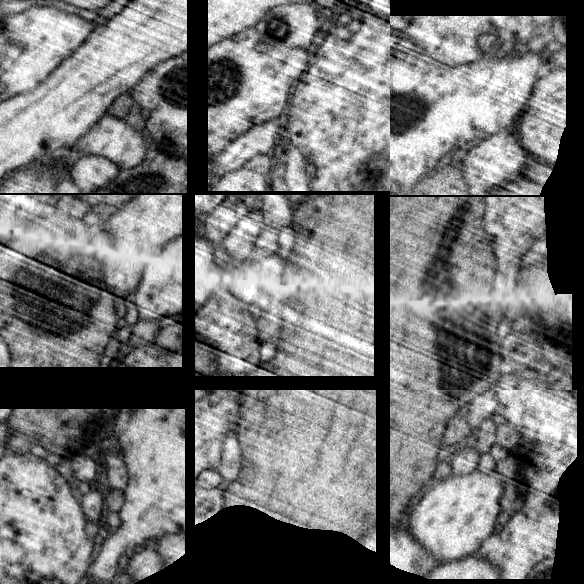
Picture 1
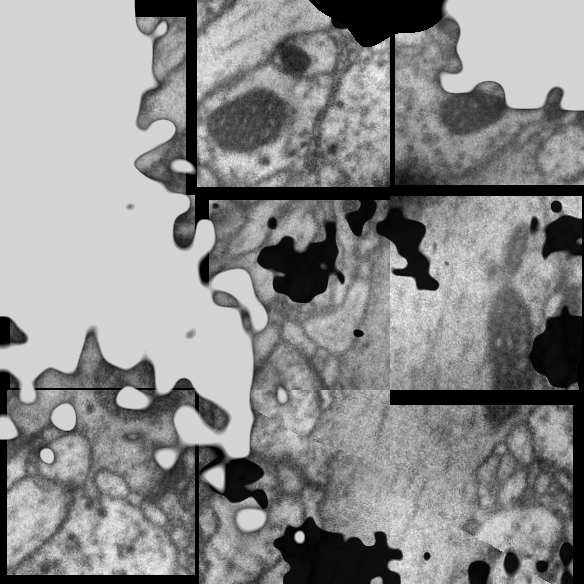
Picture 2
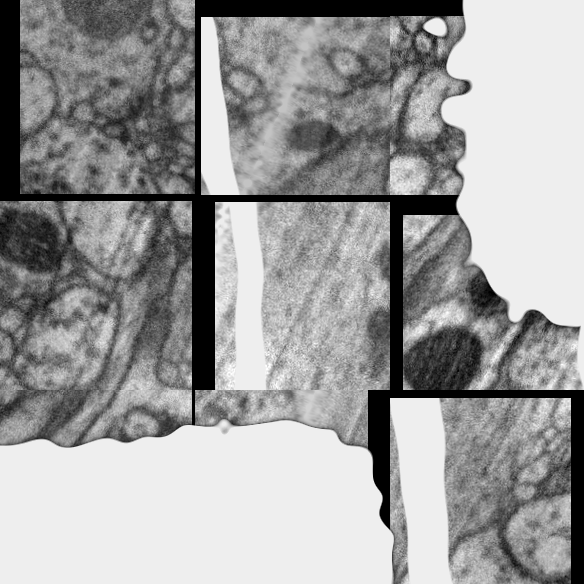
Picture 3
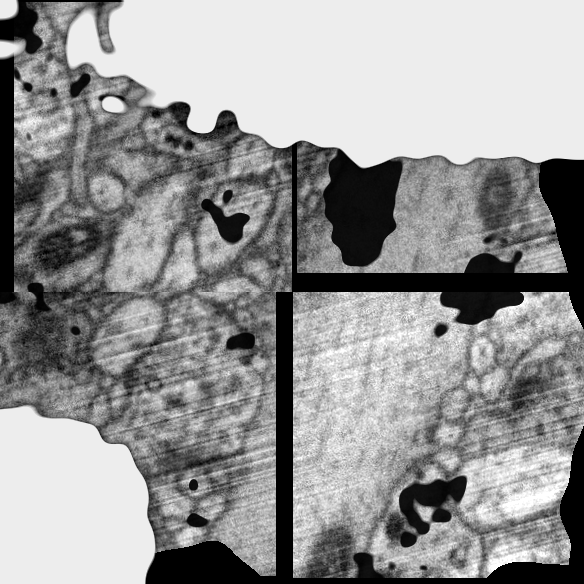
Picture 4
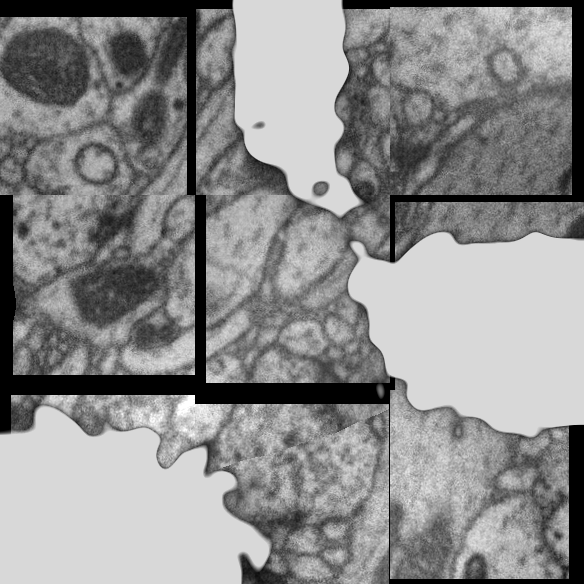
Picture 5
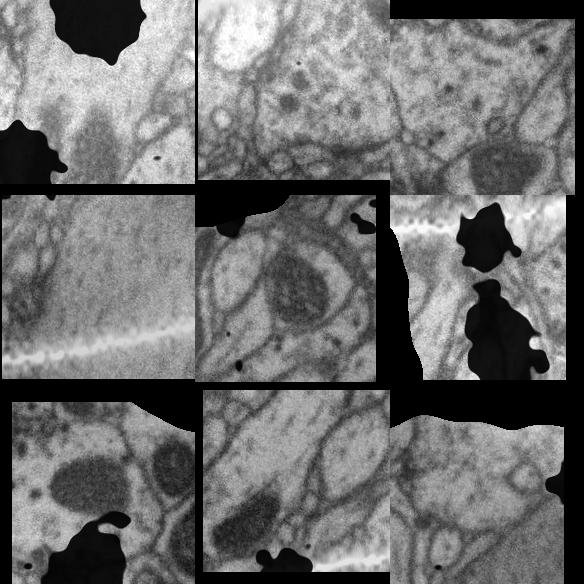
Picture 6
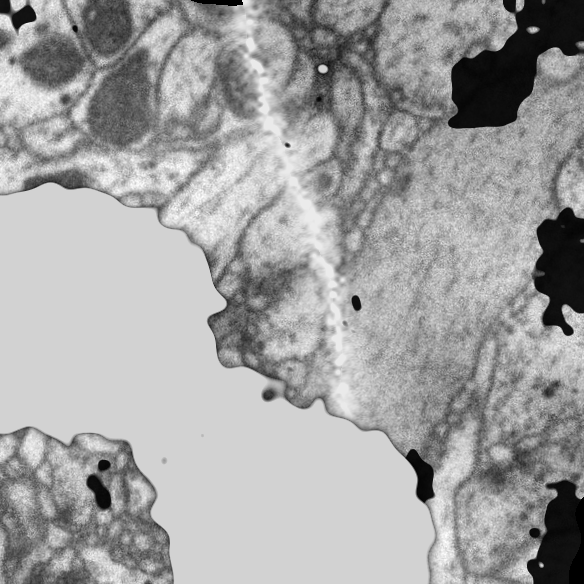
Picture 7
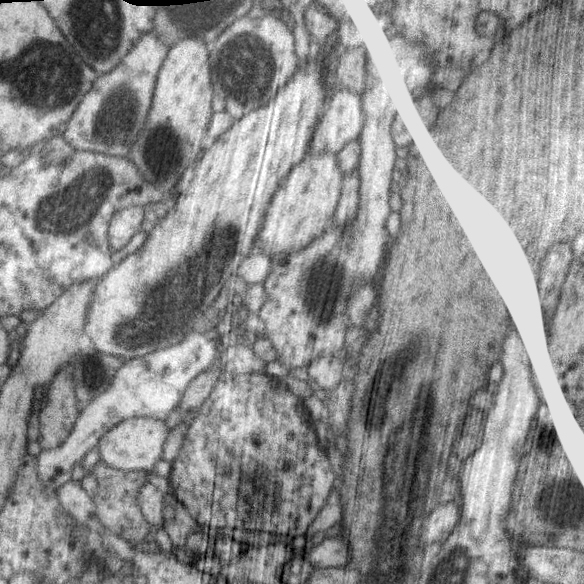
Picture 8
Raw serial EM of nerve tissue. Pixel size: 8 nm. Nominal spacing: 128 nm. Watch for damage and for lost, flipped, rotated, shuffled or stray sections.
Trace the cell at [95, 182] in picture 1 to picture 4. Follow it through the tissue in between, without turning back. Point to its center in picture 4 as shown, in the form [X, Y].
[106, 192]

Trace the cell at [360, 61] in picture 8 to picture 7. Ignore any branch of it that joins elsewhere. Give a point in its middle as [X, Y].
[345, 98]

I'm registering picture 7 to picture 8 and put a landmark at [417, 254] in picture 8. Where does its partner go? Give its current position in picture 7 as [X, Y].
[388, 268]

